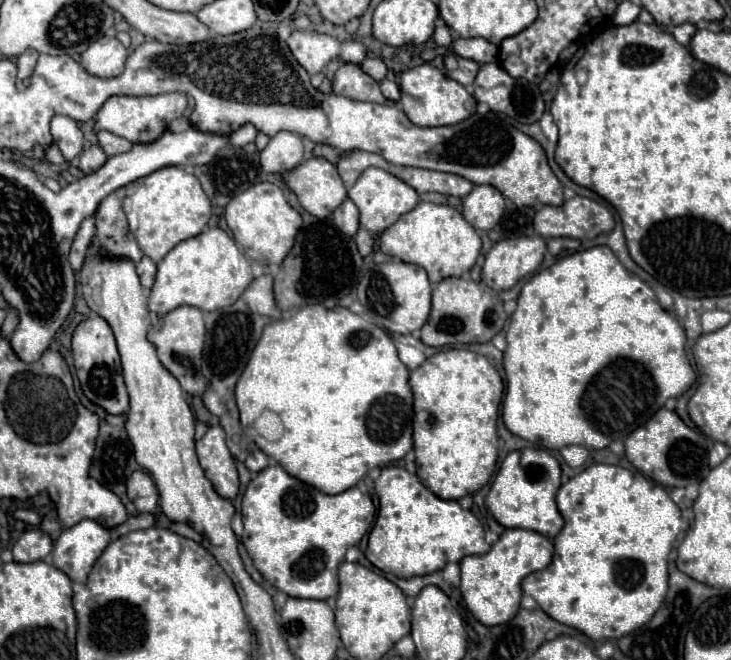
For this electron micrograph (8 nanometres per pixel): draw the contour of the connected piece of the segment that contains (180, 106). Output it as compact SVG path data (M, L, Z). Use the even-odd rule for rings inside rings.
M181 92L157 94L157 96L111 96L97 112L95 132L107 130L133 144L153 142L165 132L165 128L171 120L175 120L183 114L185 108L187 108L187 98Z

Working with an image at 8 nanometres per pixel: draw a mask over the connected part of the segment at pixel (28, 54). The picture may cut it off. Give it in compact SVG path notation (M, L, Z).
M25 50L19 56L19 60L17 60L17 64L19 64L19 80L25 80L33 72L33 68L37 64L37 56L39 54L35 50Z

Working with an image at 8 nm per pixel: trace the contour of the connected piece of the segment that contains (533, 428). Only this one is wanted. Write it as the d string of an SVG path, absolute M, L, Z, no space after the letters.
M609 246L569 254L529 278L507 328L507 350L503 356L507 392L501 410L507 430L547 450L571 444L599 450L613 440L625 440L667 398L687 392L695 384L695 372L685 354L683 322L671 314L677 294L651 275L645 281L635 276L617 260Z

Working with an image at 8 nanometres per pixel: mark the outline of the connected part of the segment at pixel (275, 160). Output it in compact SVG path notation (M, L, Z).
M279 132L261 152L261 166L269 174L281 174L303 162L303 142L293 132Z

